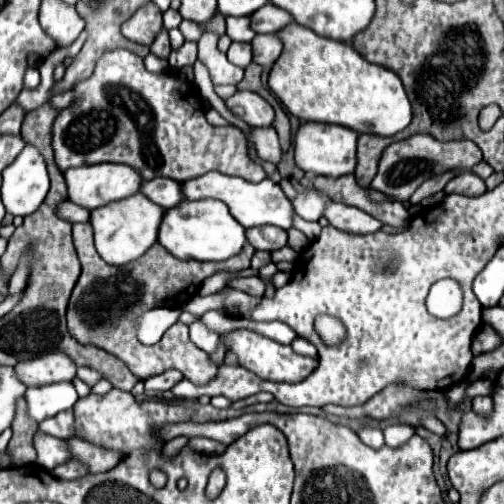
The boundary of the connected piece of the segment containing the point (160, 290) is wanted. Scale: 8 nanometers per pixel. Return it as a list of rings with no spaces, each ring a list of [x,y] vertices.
[[[74,224],[72,226],[72,236],[74,236],[74,246],[82,264],[82,274],[72,290],[70,302],[68,302],[68,310],[66,310],[66,318],[68,318],[68,328],[70,334],[74,336],[74,340],[78,340],[78,344],[94,344],[106,352],[110,352],[112,356],[120,358],[134,376],[146,380],[150,376],[162,374],[166,370],[180,370],[184,374],[184,378],[192,380],[194,384],[206,384],[210,378],[214,378],[216,374],[216,366],[210,362],[208,354],[202,352],[200,348],[196,348],[190,338],[188,338],[188,326],[182,322],[176,322],[172,328],[166,330],[166,334],[162,336],[162,340],[154,346],[144,346],[142,342],[138,342],[136,338],[136,330],[138,330],[138,316],[142,316],[142,312],[150,310],[150,308],[158,308],[158,306],[184,306],[184,302],[188,302],[190,298],[190,290],[194,296],[194,290],[200,288],[202,280],[212,276],[218,270],[244,270],[250,268],[250,258],[254,254],[254,248],[250,244],[246,244],[246,248],[242,248],[242,252],[238,256],[232,256],[230,260],[222,260],[222,262],[198,262],[198,260],[176,260],[174,256],[170,256],[170,252],[166,252],[160,244],[154,244],[154,248],[150,248],[150,252],[146,252],[144,256],[140,256],[138,260],[124,264],[124,266],[110,266],[106,264],[96,248],[94,248],[94,236],[92,236],[92,226],[90,224]]]

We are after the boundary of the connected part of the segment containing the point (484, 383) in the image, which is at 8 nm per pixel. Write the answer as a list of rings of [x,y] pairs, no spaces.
[[[476,380],[468,388],[468,398],[474,398],[474,396],[492,396],[492,390],[494,390],[492,382],[488,382],[488,380]]]

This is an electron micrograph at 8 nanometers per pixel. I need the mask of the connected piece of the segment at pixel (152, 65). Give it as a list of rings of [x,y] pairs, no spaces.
[[[148,54],[148,56],[144,58],[144,66],[148,68],[148,72],[164,72],[164,70],[168,68],[166,60],[162,60],[162,58],[154,56],[154,54]]]

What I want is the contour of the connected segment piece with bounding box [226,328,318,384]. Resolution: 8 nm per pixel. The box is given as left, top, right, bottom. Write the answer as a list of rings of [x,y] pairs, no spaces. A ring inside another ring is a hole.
[[[234,330],[228,340],[226,340],[226,348],[232,350],[236,356],[238,356],[238,364],[244,366],[246,370],[258,374],[260,378],[264,380],[272,380],[272,382],[288,382],[288,384],[294,384],[294,382],[300,382],[304,380],[318,364],[316,358],[304,358],[304,356],[298,356],[292,352],[290,346],[284,346],[284,344],[278,344],[254,330]]]

